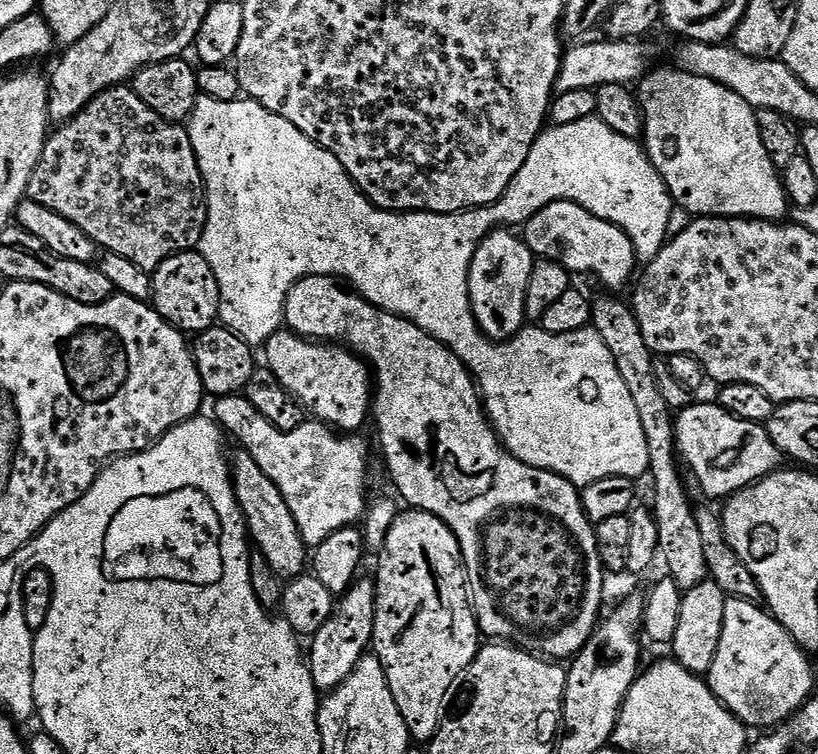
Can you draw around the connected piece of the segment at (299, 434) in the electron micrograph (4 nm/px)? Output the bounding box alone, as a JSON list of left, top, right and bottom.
[215,394,370,546]

